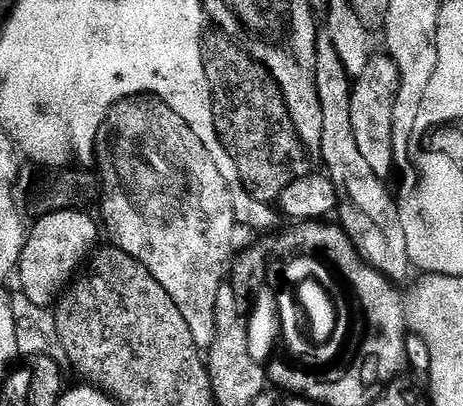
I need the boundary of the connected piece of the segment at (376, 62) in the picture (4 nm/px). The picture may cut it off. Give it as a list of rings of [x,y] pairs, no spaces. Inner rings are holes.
[[[388,53],[373,54],[364,72],[355,80],[352,89],[351,120],[354,121],[354,137],[358,141],[358,149],[361,150],[362,157],[369,162],[370,169],[374,169],[374,173],[378,173],[378,177],[383,180],[387,180],[388,174],[396,167],[391,134],[395,98],[398,97],[399,89],[398,65]]]

